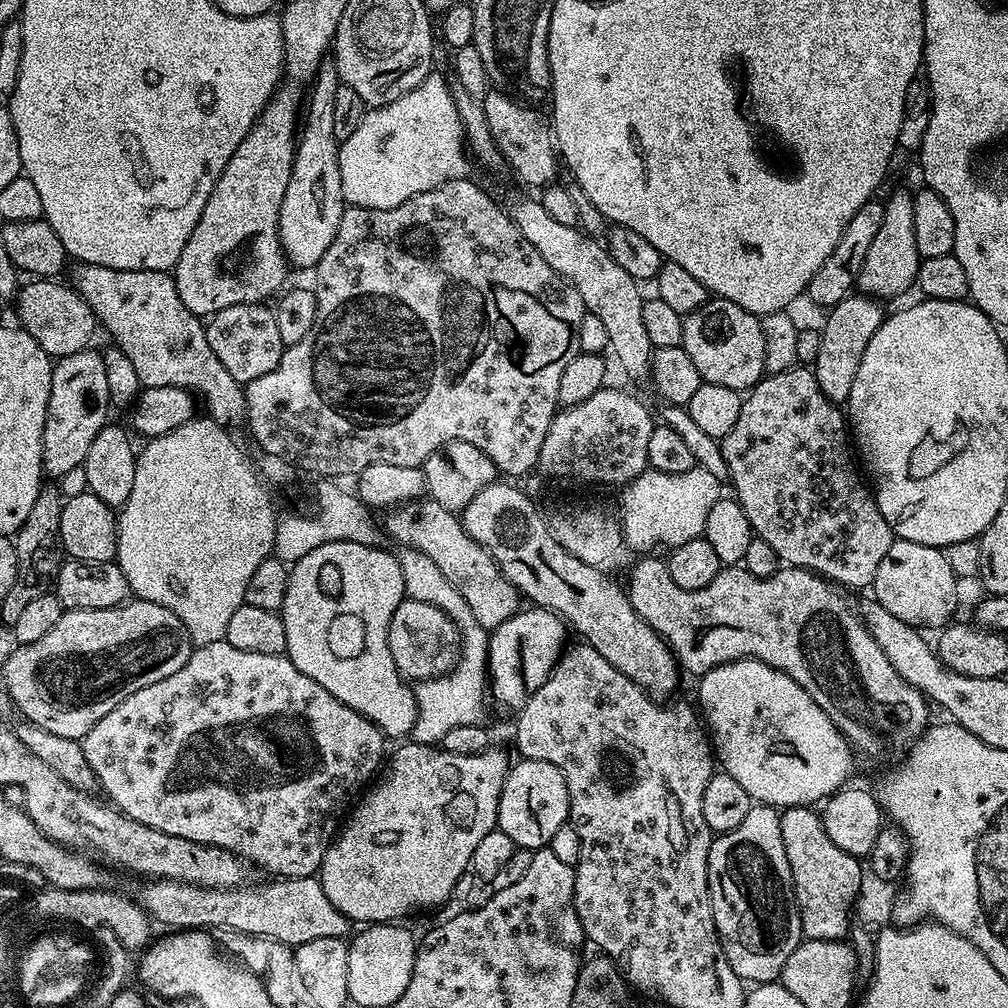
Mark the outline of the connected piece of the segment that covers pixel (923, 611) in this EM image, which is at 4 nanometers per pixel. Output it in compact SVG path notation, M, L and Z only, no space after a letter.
M896 538L878 565L878 574L874 574L870 588L876 591L874 598L894 618L902 618L902 622L921 630L940 630L955 617L952 615L956 612L956 584L958 577L950 570L950 562L946 562L941 549Z

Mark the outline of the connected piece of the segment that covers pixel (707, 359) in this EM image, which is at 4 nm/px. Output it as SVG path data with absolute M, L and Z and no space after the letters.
M710 298L698 310L684 317L681 345L690 354L701 381L747 393L765 375L766 342L762 338L760 317L734 306L734 302Z

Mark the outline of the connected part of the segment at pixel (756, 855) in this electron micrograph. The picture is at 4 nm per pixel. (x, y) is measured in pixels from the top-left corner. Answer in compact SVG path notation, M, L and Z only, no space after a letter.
M753 803L746 818L742 818L734 830L719 833L713 839L708 855L708 893L714 910L714 926L734 974L753 985L775 981L782 966L786 966L786 958L794 954L804 936L796 895L792 889L790 862L786 862L786 846L782 846L782 826L777 809L769 804Z

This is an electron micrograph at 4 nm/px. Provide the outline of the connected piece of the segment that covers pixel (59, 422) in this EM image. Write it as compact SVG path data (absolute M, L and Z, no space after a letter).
M85 350L78 354L59 357L52 365L52 393L48 403L46 422L42 430L42 450L44 451L44 471L49 477L59 478L66 470L74 470L83 465L90 442L98 438L98 430L109 423L110 386L106 386L106 362L99 351Z

